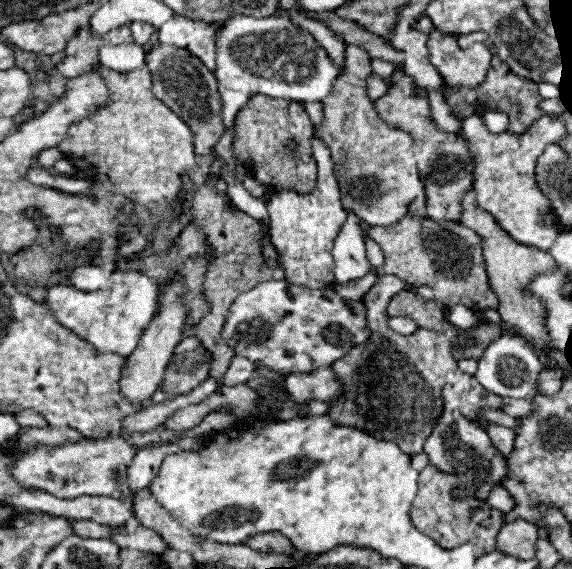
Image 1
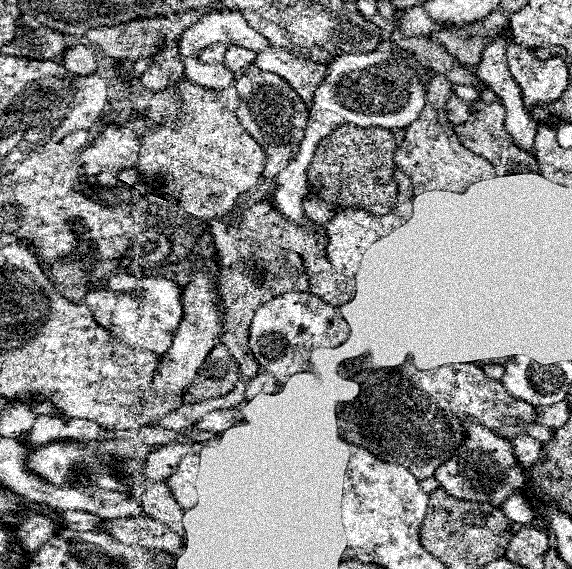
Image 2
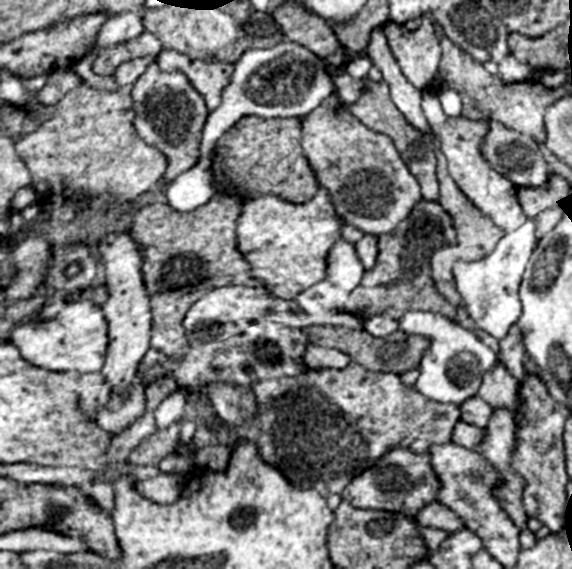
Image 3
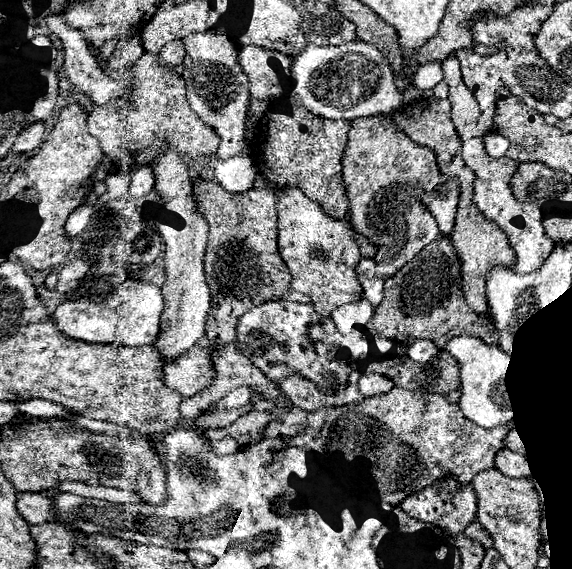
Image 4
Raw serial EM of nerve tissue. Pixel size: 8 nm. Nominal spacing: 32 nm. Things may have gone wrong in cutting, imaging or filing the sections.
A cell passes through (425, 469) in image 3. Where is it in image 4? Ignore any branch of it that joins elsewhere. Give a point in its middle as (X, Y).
(446, 505)

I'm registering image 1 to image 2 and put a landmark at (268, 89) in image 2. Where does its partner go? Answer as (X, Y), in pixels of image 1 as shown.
(173, 58)

